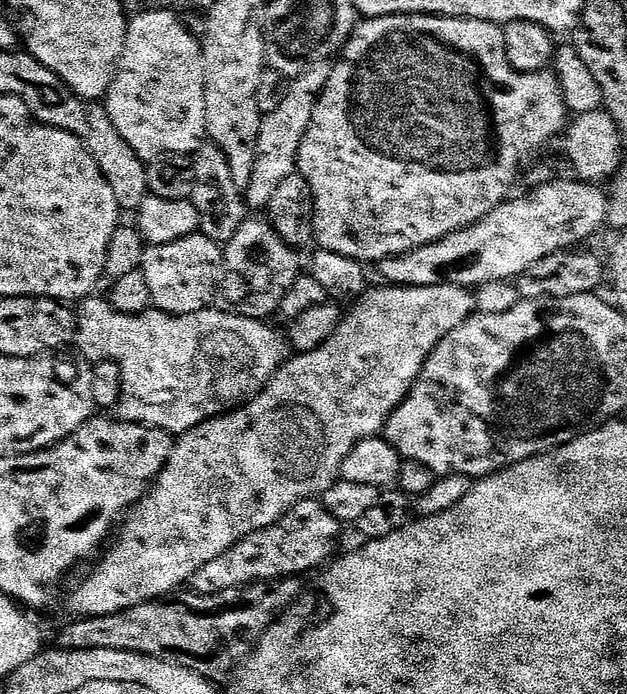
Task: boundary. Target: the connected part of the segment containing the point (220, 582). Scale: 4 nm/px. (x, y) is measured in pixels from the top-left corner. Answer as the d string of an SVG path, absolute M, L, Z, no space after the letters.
M302 503L283 520L262 531L256 531L236 544L227 555L207 564L190 582L191 587L196 587L193 589L199 595L215 596L255 585L252 584L254 582L268 584L274 580L284 580L288 576L298 575L299 572L308 572L319 564L327 565L333 559L340 530L342 524L336 520L334 514L324 508L323 503Z

